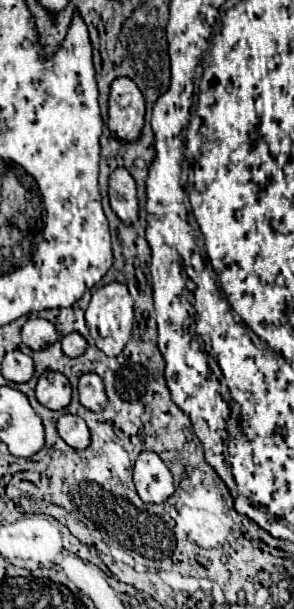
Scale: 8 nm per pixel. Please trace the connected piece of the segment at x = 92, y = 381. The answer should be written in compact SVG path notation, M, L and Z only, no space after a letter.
M98 374L80 376L78 394L80 394L80 404L92 412L100 412L108 402L106 392L104 392L104 382Z

